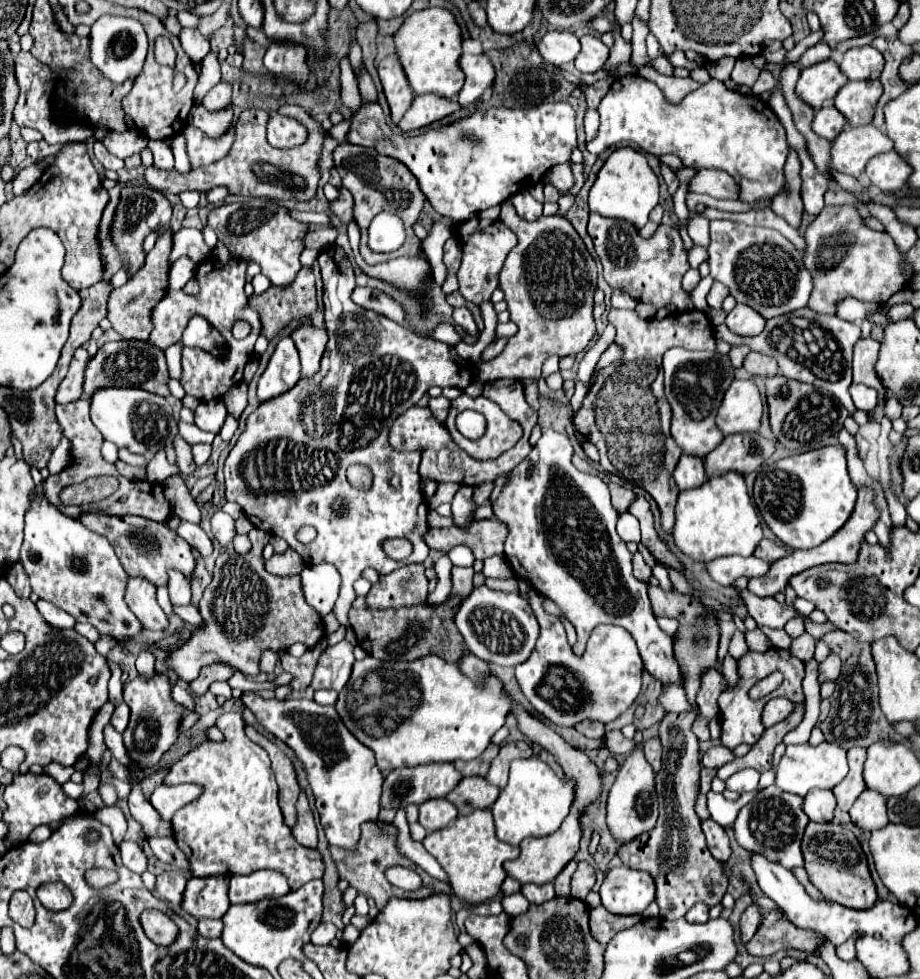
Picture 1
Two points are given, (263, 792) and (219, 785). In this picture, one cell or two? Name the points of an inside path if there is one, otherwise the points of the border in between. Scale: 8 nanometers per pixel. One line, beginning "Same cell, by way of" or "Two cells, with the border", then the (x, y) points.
Same cell, by way of (238, 785)

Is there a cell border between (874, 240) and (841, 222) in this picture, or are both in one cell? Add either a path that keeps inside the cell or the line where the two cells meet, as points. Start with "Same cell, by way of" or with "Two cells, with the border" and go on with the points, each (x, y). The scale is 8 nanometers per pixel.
Same cell, by way of (857, 233)

